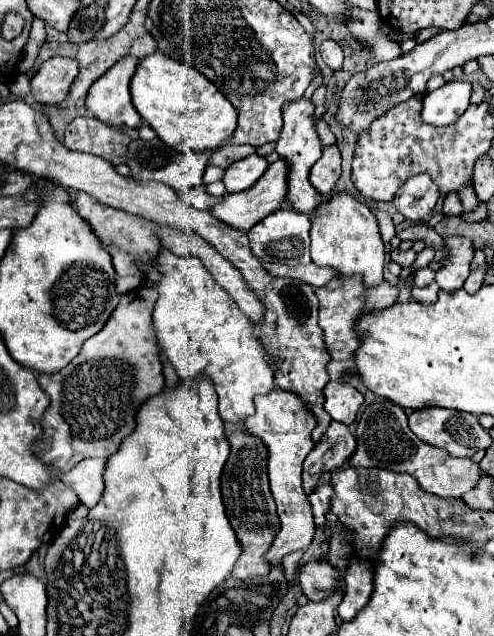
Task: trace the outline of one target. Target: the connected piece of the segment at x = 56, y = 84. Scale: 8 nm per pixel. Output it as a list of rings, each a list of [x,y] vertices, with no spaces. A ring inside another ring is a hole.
[[[52,57],[44,61],[32,79],[32,91],[36,101],[48,105],[60,105],[78,75],[78,61],[66,57]]]

